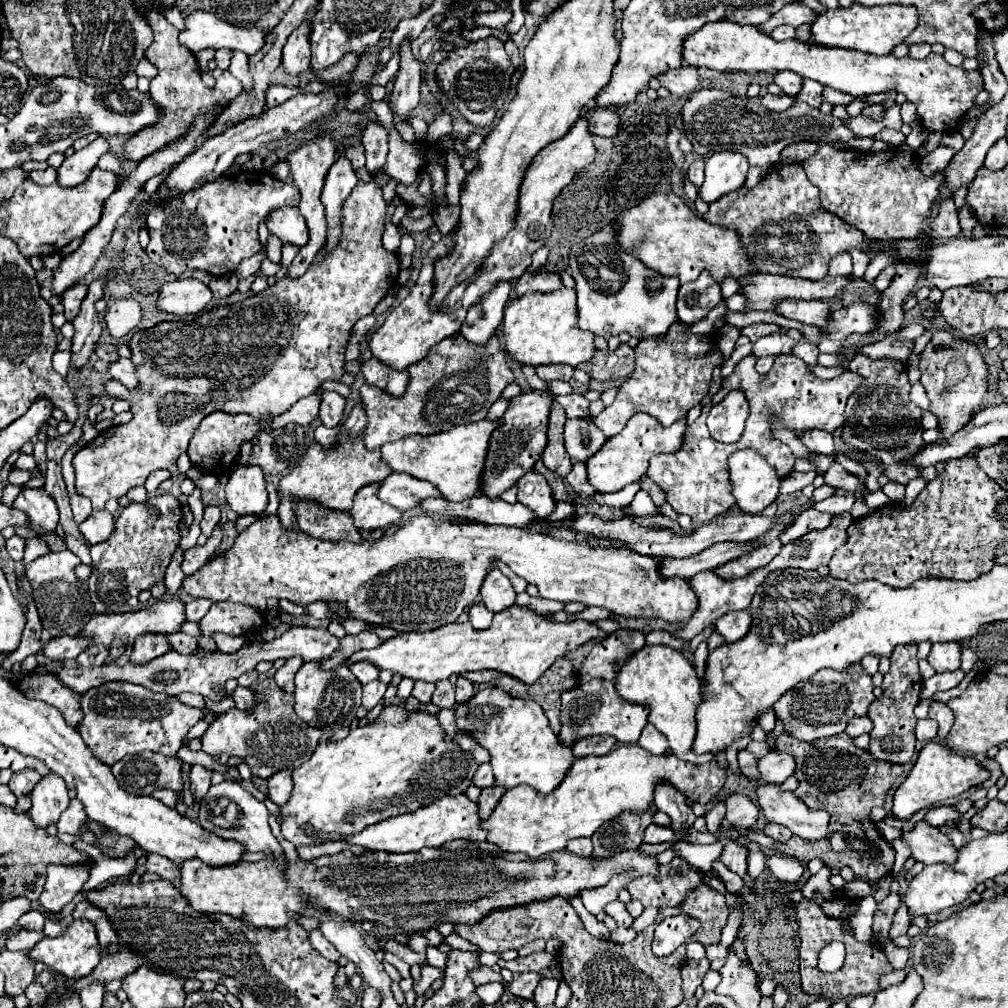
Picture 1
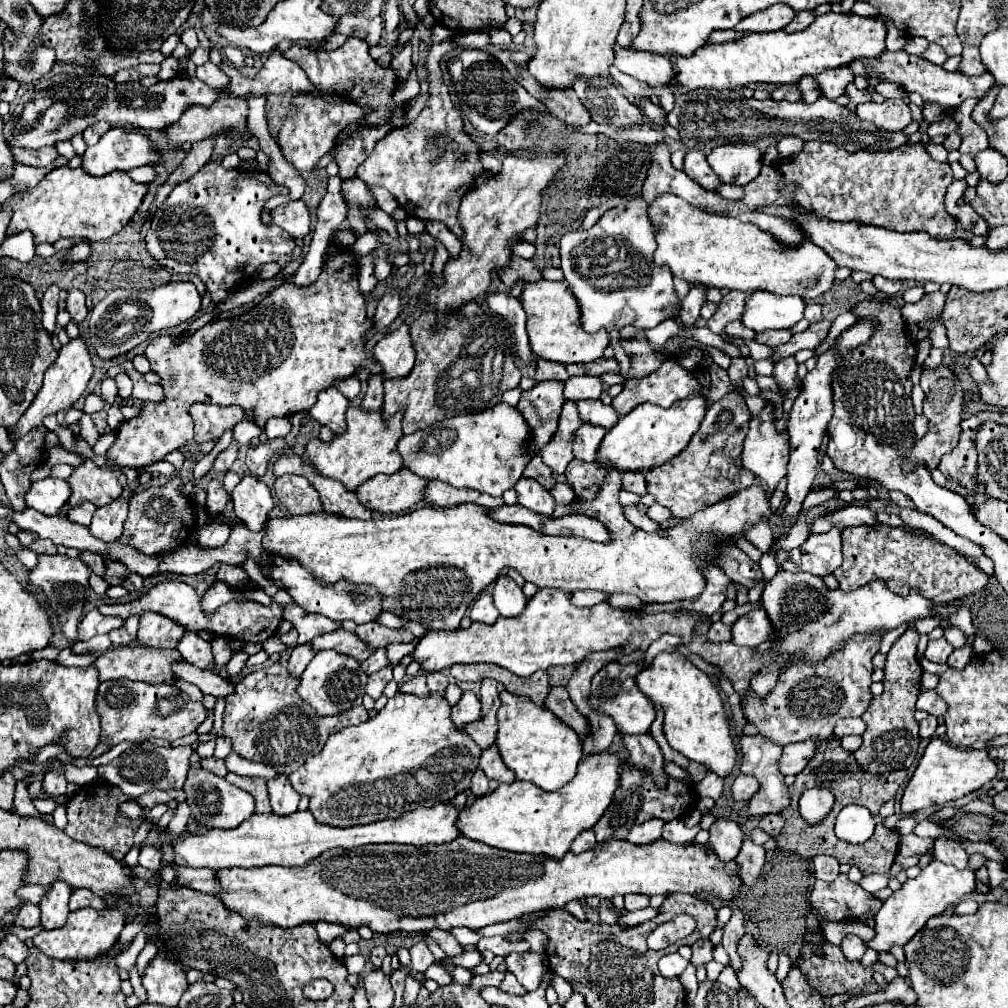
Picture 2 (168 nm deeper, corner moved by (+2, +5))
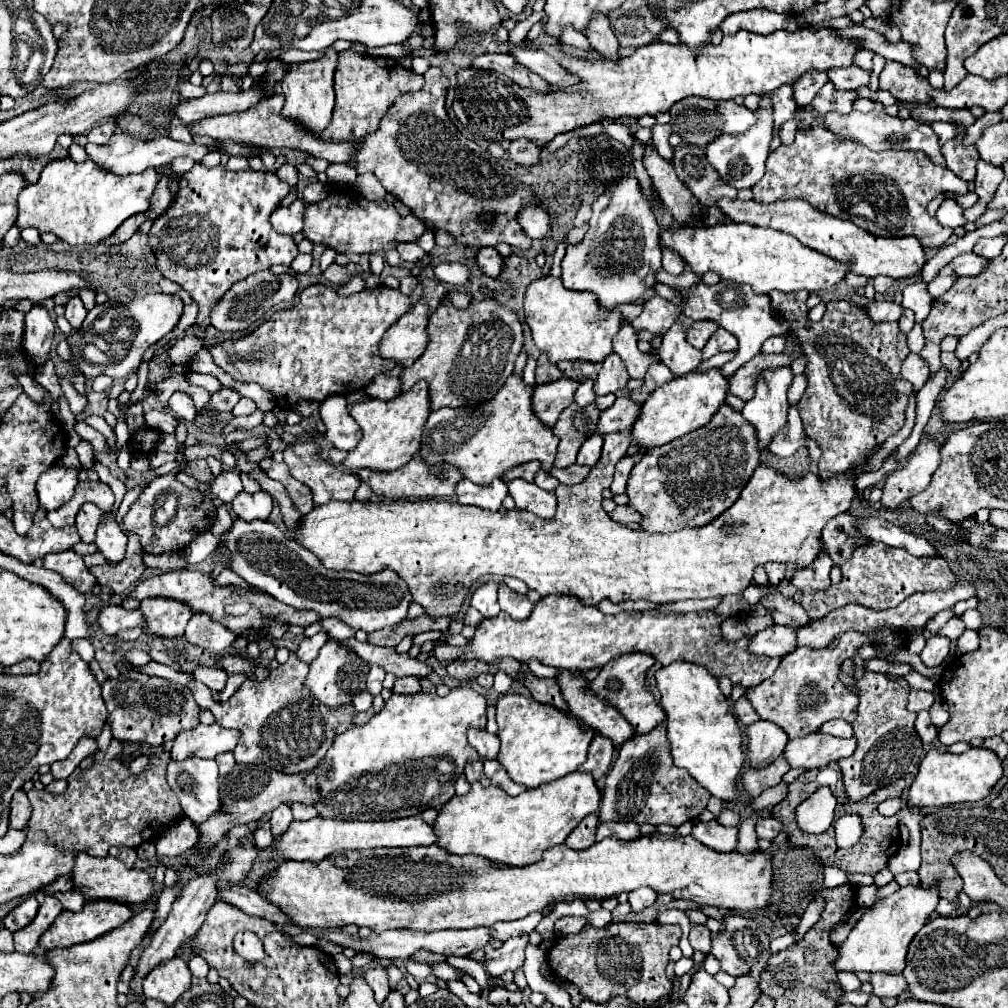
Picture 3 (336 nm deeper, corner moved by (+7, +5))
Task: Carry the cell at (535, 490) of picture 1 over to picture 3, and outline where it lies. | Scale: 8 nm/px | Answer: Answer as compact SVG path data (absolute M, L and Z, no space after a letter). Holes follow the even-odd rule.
M513 480L507 484L509 486L509 494L515 500L515 506L521 510L529 510L541 518L551 518L555 514L555 494L547 492L543 488L539 488L533 482L527 480Z

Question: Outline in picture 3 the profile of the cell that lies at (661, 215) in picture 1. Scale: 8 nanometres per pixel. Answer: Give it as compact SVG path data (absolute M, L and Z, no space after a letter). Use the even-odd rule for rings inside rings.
M725 222L701 228L673 228L661 234L659 244L661 248L669 246L681 254L687 268L691 268L695 274L701 276L707 270L715 270L723 280L749 284L757 294L769 294L771 290L819 292L835 286L851 272L851 264L843 264L821 252L809 250L791 234L749 224Z

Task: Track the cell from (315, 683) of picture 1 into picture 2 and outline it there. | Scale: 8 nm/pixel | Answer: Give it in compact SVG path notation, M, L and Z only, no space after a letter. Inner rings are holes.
M322 650L312 658L312 662L302 672L298 694L304 702L308 702L316 710L318 716L336 716L362 704L366 680L368 676L360 670L358 660L338 654L334 650Z

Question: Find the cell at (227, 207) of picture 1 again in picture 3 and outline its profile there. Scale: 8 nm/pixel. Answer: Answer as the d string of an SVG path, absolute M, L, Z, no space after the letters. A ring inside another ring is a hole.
M195 162L195 166L181 176L179 186L181 190L177 200L159 218L155 218L149 232L149 244L157 256L157 268L161 270L161 274L177 282L197 304L199 314L195 326L205 332L209 328L209 310L213 302L217 302L217 298L221 298L221 294L225 294L225 290L229 290L233 282L255 274L257 270L269 270L275 264L291 266L291 262L299 254L293 238L275 232L269 222L269 216L279 206L281 198L289 192L297 192L297 188L279 180L273 172L231 172L225 166L207 168L201 162Z

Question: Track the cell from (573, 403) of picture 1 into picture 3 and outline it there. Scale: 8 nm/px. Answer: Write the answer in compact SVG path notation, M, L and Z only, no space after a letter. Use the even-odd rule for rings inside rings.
M617 398L615 404L601 412L599 432L629 432L641 414L641 404L631 398Z

